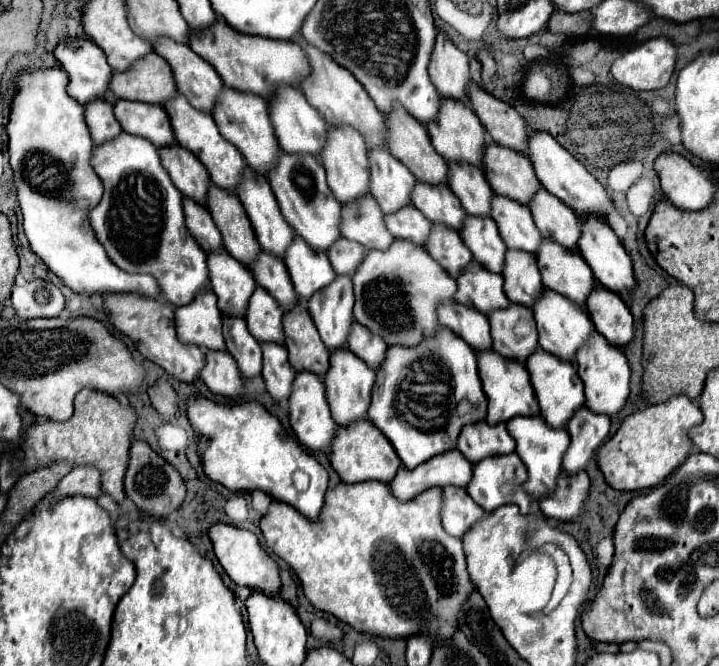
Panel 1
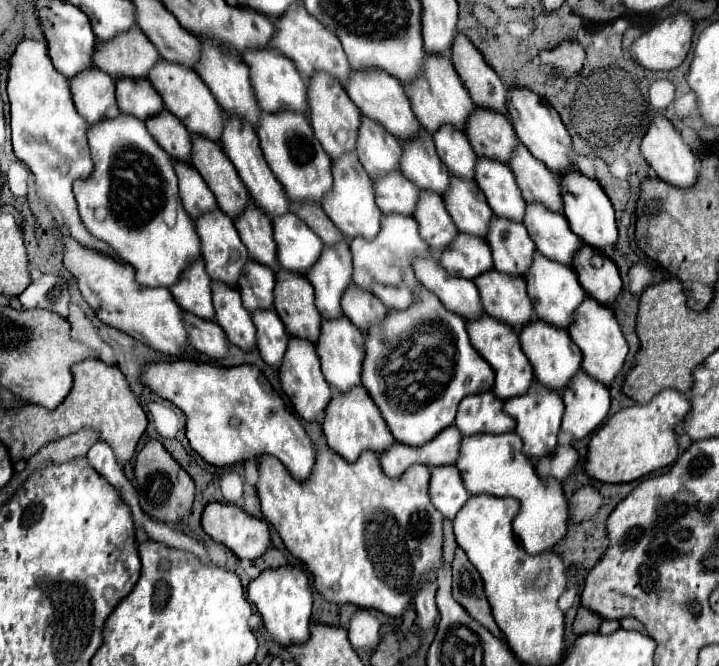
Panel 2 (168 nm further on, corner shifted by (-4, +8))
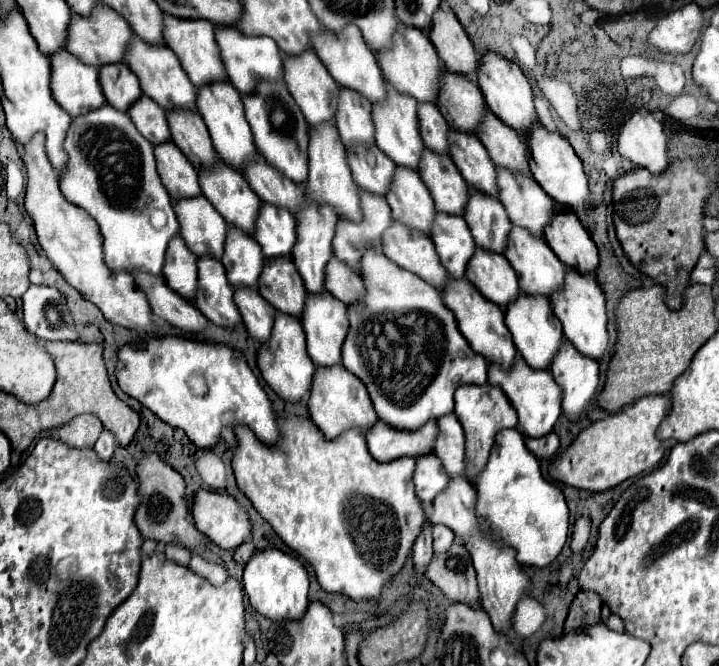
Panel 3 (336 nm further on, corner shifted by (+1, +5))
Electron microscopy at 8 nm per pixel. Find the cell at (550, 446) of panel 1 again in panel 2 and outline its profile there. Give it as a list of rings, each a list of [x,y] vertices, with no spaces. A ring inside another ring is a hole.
[[[537,380],[533,386],[529,386],[529,394],[521,394],[521,398],[509,398],[509,402],[503,402],[503,410],[517,420],[515,432],[523,440],[523,452],[535,462],[537,458],[551,454],[557,446],[557,432],[561,428],[563,418],[563,400],[557,390],[545,390]]]

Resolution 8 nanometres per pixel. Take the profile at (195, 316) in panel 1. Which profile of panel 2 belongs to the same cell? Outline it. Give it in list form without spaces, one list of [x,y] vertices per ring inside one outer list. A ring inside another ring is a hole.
[[[201,258],[193,262],[193,266],[189,266],[185,274],[181,274],[181,282],[177,282],[177,286],[171,286],[169,290],[183,310],[213,320],[215,310],[211,304],[211,278],[207,276]]]

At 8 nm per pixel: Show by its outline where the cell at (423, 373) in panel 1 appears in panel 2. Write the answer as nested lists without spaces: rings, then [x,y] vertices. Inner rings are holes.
[[[421,286],[421,298],[417,298],[409,310],[387,310],[379,326],[367,330],[361,384],[379,406],[395,440],[407,446],[421,446],[453,424],[457,406],[465,396],[481,394],[493,388],[493,368],[471,346],[465,330],[465,318],[445,310],[441,300]]]

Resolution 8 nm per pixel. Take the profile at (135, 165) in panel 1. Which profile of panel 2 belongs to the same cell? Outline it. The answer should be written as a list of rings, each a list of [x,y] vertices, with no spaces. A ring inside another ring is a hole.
[[[119,114],[117,118],[109,118],[109,122],[97,122],[97,126],[89,128],[89,150],[93,158],[93,178],[73,182],[73,194],[79,206],[79,216],[85,228],[107,246],[113,246],[113,252],[127,264],[135,268],[137,282],[145,286],[163,286],[169,288],[181,276],[181,272],[193,262],[199,252],[199,236],[195,232],[193,220],[185,214],[177,198],[177,218],[169,228],[163,220],[163,210],[171,196],[177,196],[177,174],[173,170],[171,158],[161,150],[161,146],[147,132],[145,122],[137,122],[137,118],[129,118],[129,114]]]

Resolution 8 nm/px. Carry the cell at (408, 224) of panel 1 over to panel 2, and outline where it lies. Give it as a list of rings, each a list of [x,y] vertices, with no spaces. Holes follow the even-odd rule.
[[[399,170],[397,174],[389,174],[381,178],[381,182],[373,182],[373,184],[375,184],[373,186],[375,202],[381,212],[385,214],[397,212],[397,214],[413,216],[415,202],[419,198],[419,190]]]

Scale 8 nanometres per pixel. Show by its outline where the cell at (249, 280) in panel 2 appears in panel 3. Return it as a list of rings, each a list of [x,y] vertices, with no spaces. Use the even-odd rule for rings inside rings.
[[[228,227],[228,249],[224,249],[222,265],[234,289],[256,287],[264,269],[264,253],[256,241],[248,241],[248,237],[240,237],[236,229]]]

